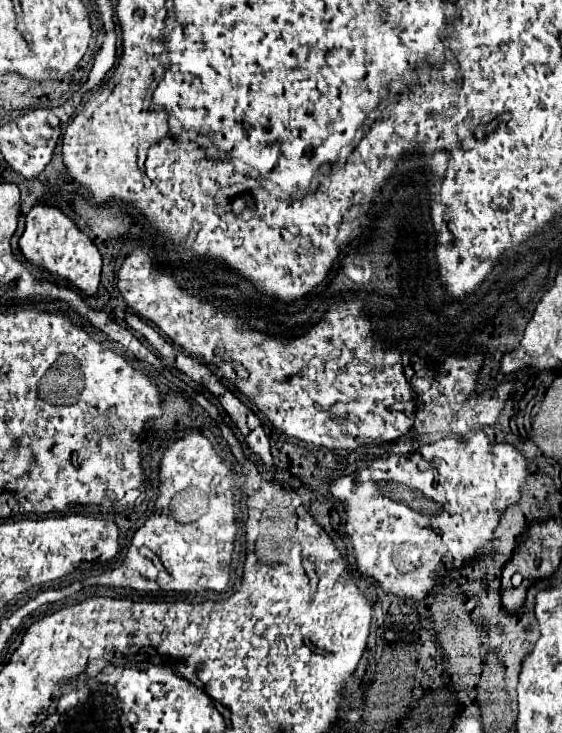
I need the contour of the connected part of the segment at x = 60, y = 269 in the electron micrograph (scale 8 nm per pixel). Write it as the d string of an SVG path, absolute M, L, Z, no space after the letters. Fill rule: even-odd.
M36 205L26 215L26 229L18 241L22 255L32 265L42 267L44 271L58 275L70 281L72 287L82 291L84 295L94 295L100 285L100 271L102 271L102 257L96 245L68 219L60 209L48 205Z

